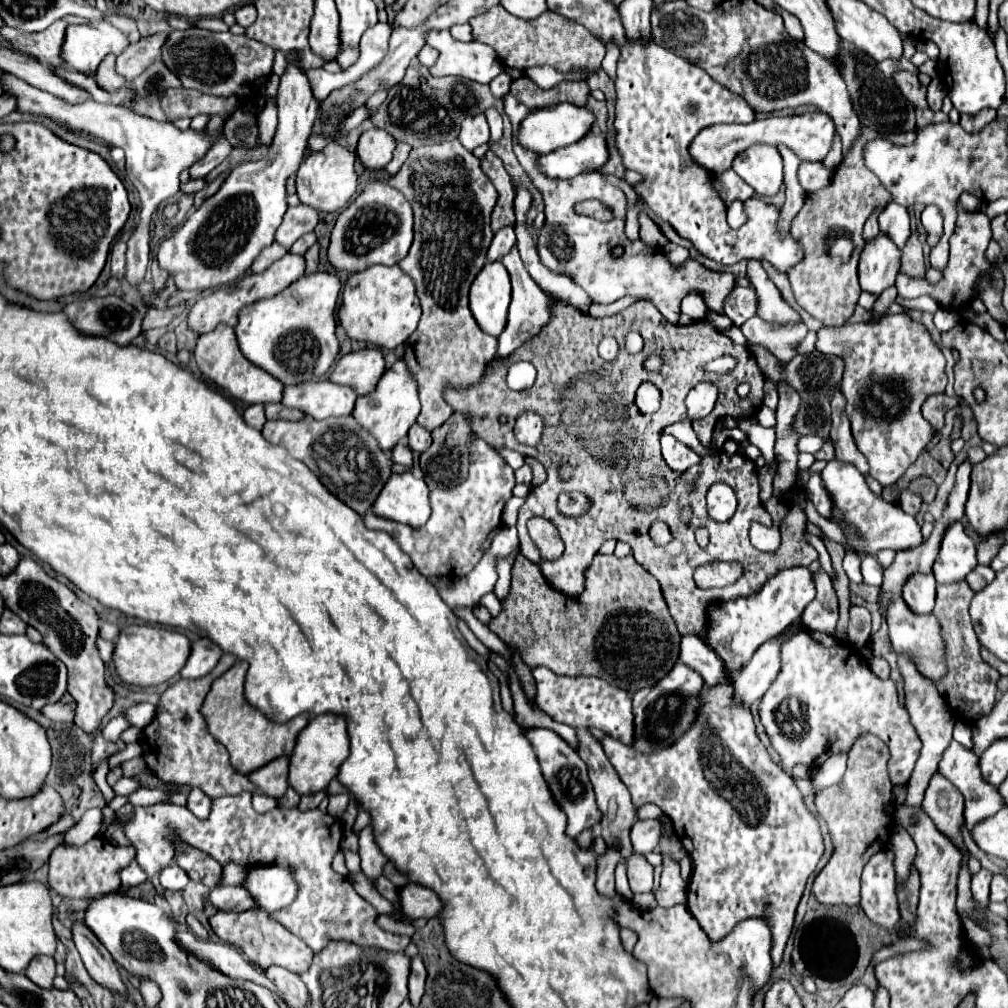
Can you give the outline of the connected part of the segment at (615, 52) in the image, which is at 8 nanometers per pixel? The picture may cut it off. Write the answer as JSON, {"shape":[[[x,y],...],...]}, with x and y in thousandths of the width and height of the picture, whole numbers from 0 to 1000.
{"shape":[[[610,42],[606,44],[600,44],[600,48],[602,48],[602,54],[600,54],[600,60],[598,60],[598,69],[606,75],[606,77],[610,77],[610,65],[612,65],[612,60],[614,60],[614,46],[610,46]]]}

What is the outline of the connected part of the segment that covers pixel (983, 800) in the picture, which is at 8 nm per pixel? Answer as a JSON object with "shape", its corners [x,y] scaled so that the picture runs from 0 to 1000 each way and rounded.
{"shape":[[[943,736],[939,740],[939,744],[936,746],[934,754],[932,754],[932,768],[936,768],[949,784],[953,784],[955,792],[957,792],[957,815],[959,821],[963,823],[969,815],[973,815],[973,812],[981,812],[985,810],[989,804],[995,802],[995,792],[991,788],[989,782],[985,782],[985,778],[979,778],[973,770],[971,764],[971,752],[969,748],[965,748],[963,744],[957,744],[955,740],[949,740],[949,736]]]}

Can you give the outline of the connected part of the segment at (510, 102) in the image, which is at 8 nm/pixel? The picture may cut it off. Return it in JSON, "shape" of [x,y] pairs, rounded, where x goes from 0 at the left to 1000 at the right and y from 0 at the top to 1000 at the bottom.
{"shape":[[[503,93],[501,99],[499,99],[499,103],[501,103],[501,111],[505,113],[505,117],[507,117],[507,121],[509,121],[509,131],[513,133],[513,125],[517,123],[517,119],[521,117],[521,113],[525,113],[525,107],[523,107],[523,105],[517,105],[517,103],[509,97],[509,93]]]}

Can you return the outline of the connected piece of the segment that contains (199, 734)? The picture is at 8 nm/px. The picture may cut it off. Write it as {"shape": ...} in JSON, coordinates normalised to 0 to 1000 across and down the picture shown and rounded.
{"shape":[[[221,649],[211,667],[195,675],[178,675],[170,679],[160,690],[154,702],[154,712],[148,720],[140,724],[138,738],[142,742],[142,752],[146,762],[162,776],[178,778],[182,782],[197,782],[207,792],[217,792],[225,788],[239,788],[241,784],[253,786],[255,782],[245,776],[243,768],[233,768],[227,758],[225,744],[205,726],[199,710],[199,698],[209,683],[209,677],[217,673],[223,665],[233,659],[231,649]]]}

